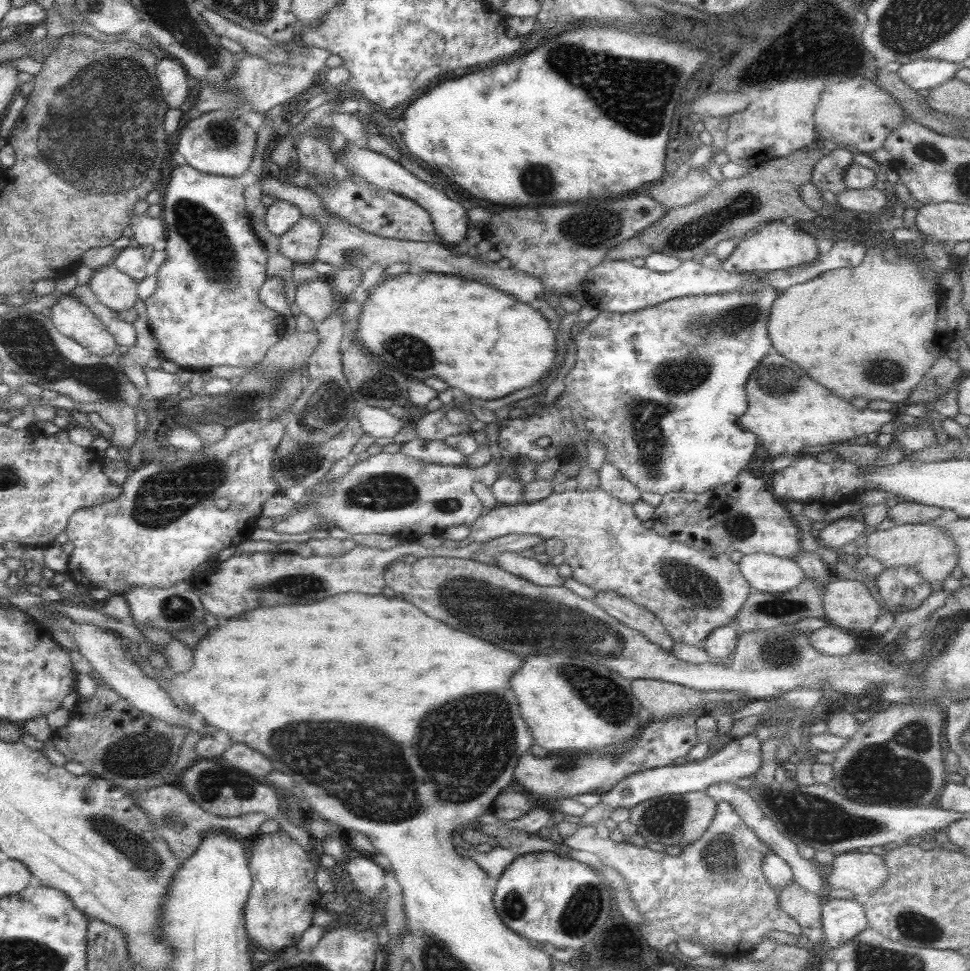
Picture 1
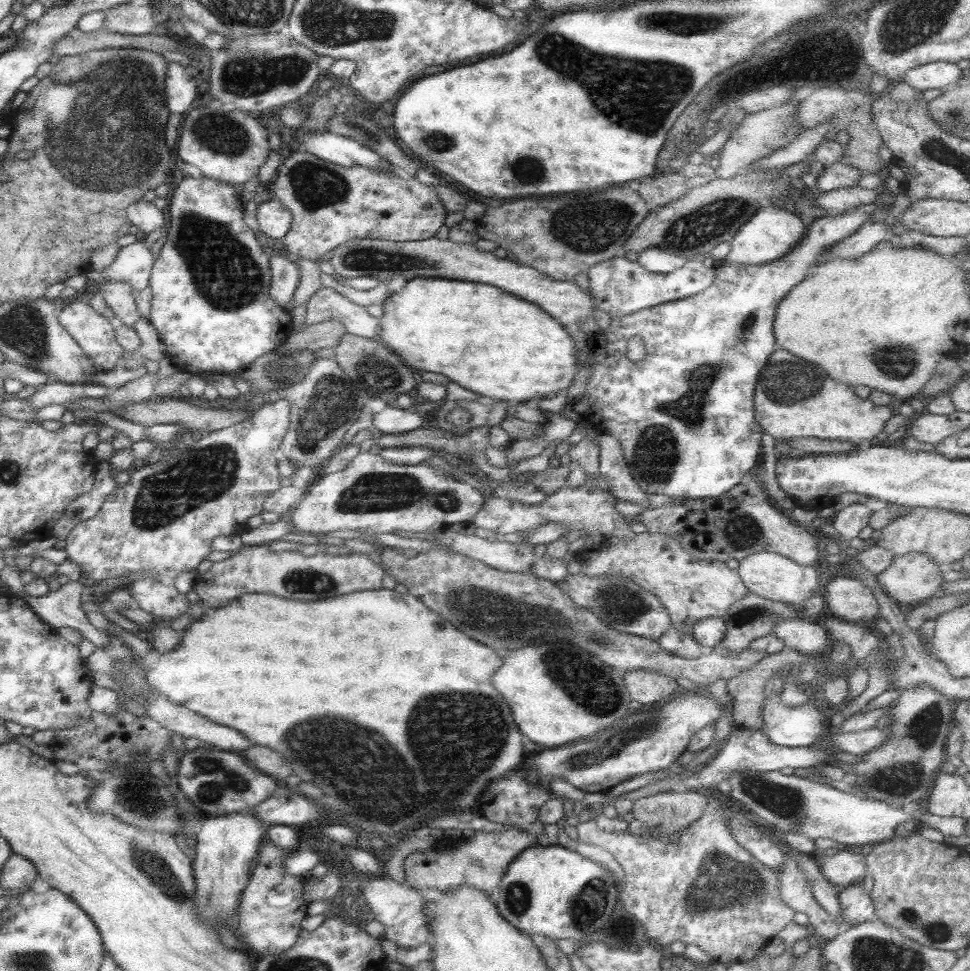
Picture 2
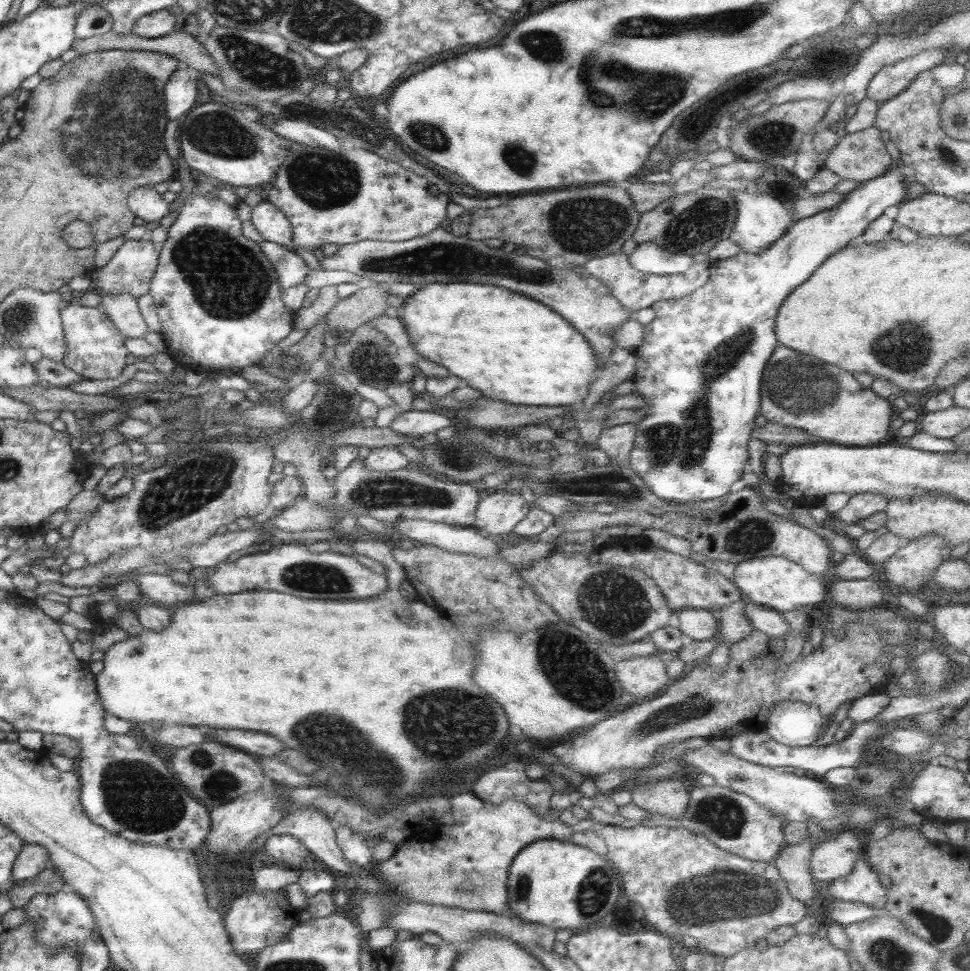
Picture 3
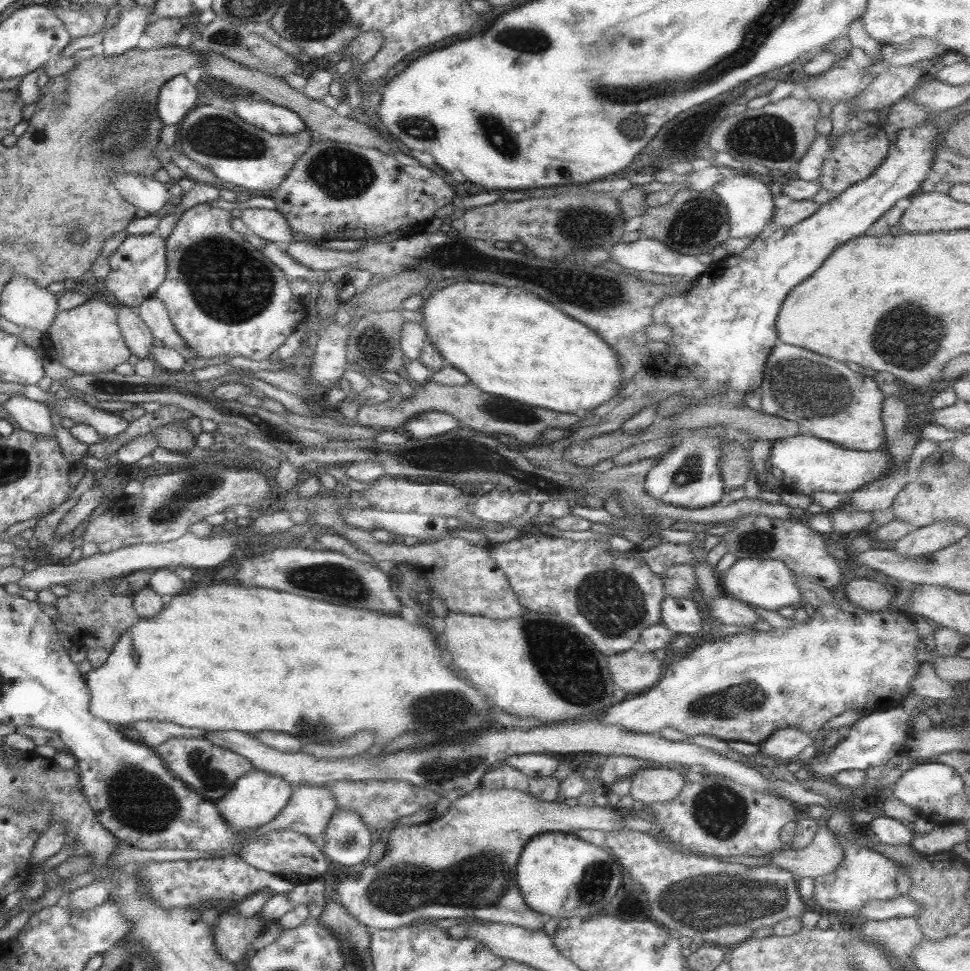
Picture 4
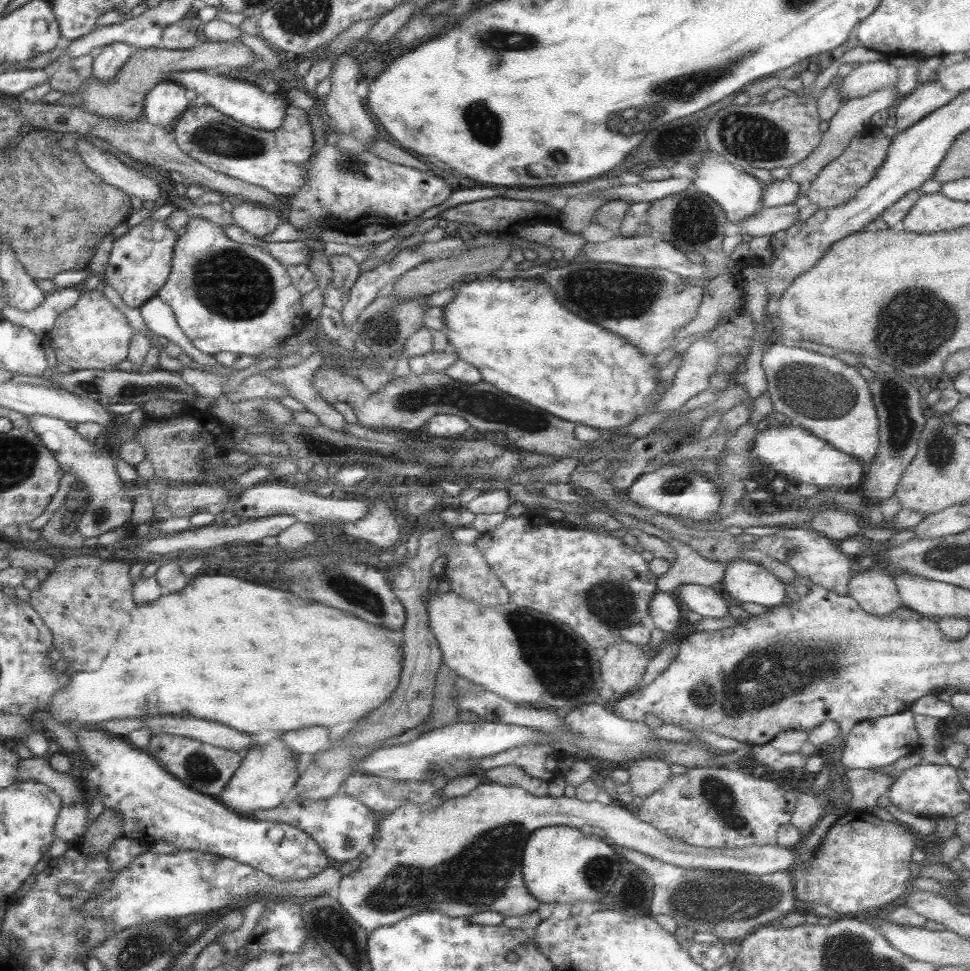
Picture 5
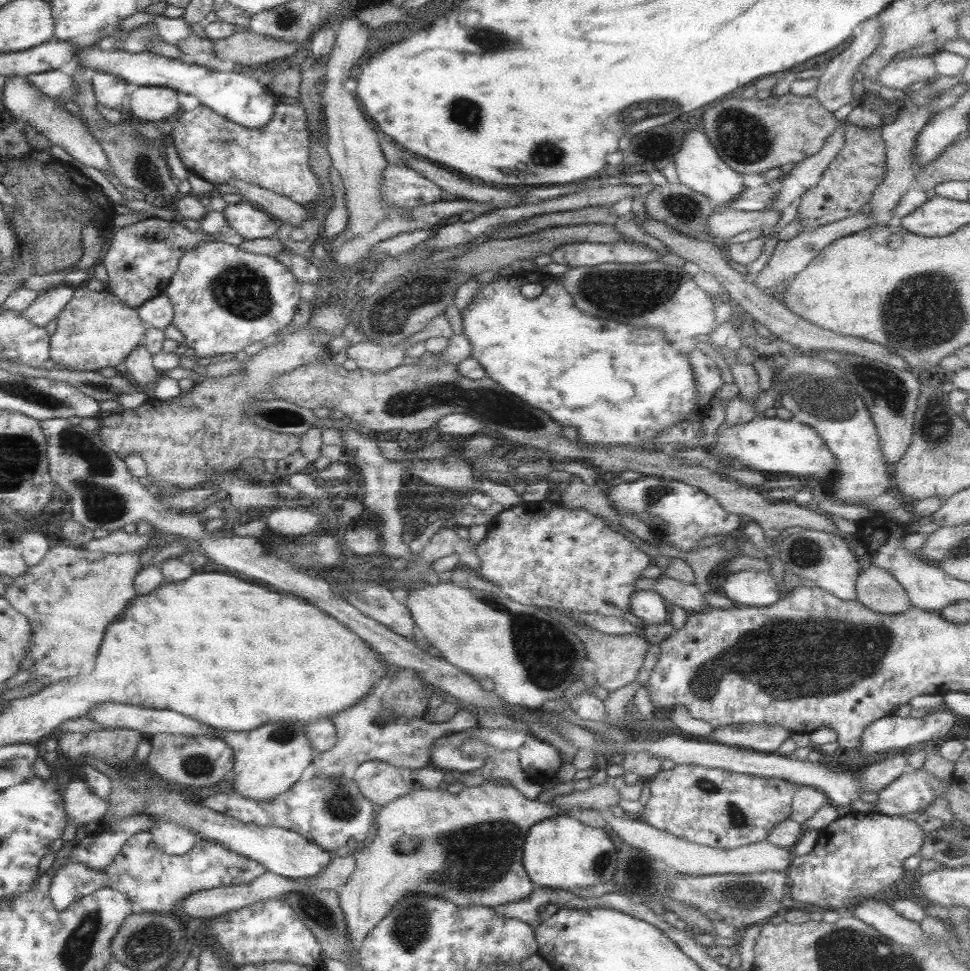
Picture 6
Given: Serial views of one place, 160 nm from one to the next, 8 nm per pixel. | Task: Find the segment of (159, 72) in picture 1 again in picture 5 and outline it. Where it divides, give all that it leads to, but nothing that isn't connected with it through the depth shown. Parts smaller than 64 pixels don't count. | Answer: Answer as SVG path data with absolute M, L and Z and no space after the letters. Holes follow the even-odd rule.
M163 82L155 87L143 98L141 120L144 122L170 126L189 108L185 99L185 88L173 82Z

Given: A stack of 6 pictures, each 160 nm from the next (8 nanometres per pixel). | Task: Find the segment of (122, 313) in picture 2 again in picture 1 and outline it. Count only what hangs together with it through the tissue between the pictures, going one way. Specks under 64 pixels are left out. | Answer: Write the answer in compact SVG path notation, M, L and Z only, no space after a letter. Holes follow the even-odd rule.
M112 264L92 271L86 285L102 308L120 313L131 308L136 298L137 281L119 272Z

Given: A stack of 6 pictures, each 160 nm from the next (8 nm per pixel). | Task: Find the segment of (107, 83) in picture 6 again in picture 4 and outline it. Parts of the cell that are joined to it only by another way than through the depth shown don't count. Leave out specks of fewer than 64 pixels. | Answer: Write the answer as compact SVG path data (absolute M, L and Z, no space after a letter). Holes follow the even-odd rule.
M117 2L111 6L117 9L117 20L103 32L100 42L103 56L115 56L127 49L136 48L145 25L156 18L151 6L140 7L135 4L131 8L123 9Z

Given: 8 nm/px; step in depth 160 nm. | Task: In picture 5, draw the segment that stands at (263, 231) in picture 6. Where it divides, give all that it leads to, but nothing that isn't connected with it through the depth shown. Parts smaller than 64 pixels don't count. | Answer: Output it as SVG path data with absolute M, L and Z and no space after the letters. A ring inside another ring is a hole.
M253 203L233 206L230 216L234 226L258 240L269 235L281 223L274 209L260 207Z

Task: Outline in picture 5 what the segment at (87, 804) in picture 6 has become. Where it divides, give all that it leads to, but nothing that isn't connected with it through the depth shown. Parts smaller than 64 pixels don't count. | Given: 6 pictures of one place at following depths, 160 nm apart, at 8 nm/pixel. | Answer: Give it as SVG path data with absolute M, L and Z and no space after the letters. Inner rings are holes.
M74 804L73 806L62 805L57 811L53 833L55 840L64 840L69 843L81 838L86 830L87 808L83 804Z

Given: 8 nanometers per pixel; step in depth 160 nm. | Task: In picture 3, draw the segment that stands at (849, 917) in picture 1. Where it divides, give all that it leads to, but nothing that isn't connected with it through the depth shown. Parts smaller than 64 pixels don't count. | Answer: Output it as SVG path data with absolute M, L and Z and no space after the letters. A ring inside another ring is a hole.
M863 852L856 858L850 874L831 880L827 886L831 899L861 903L878 910L885 902L886 889L879 883L879 875L866 863Z

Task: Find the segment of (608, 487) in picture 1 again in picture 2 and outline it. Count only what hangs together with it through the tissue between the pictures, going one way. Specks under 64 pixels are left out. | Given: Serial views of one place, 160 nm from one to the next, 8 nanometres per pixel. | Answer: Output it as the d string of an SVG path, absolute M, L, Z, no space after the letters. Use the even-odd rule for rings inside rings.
M598 431L598 474L606 480L610 492L623 502L629 502L648 508L646 492L643 492L633 480L625 464L621 447L610 434Z

